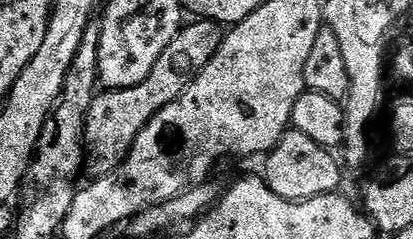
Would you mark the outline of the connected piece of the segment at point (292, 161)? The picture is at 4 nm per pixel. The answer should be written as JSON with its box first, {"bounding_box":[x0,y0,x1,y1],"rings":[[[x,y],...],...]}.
{"bounding_box":[265,129,344,201],"rings":[[[288,129],[281,137],[279,144],[266,156],[265,182],[273,189],[273,193],[277,193],[277,197],[292,201],[312,199],[318,195],[338,192],[342,188],[339,186],[343,183],[344,168],[340,160],[335,160],[331,155],[334,154],[328,148],[317,145],[317,141],[305,137],[305,133]]]}

